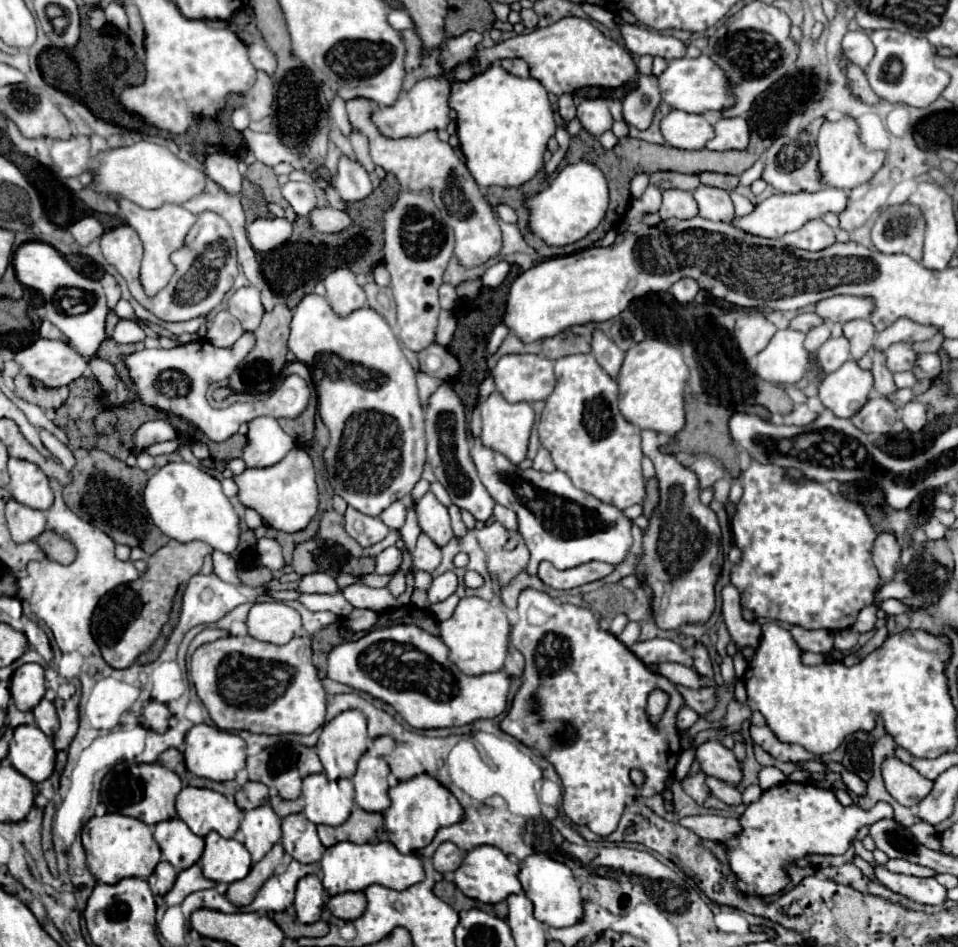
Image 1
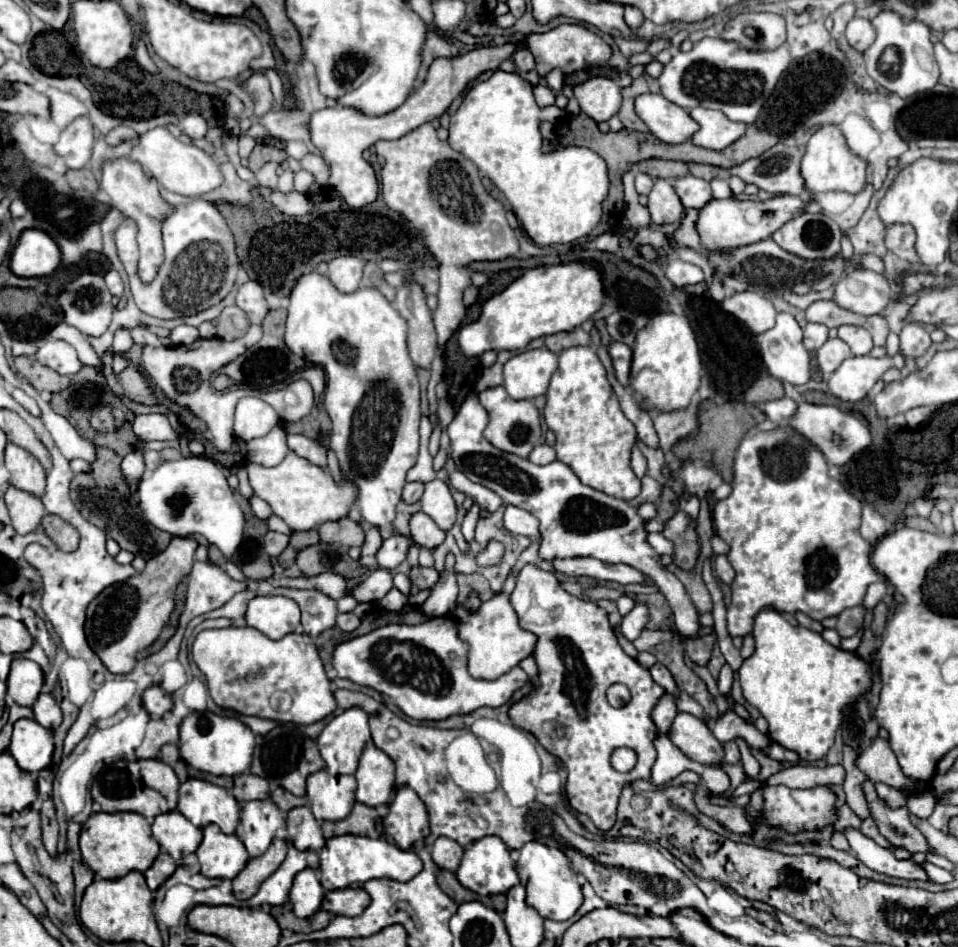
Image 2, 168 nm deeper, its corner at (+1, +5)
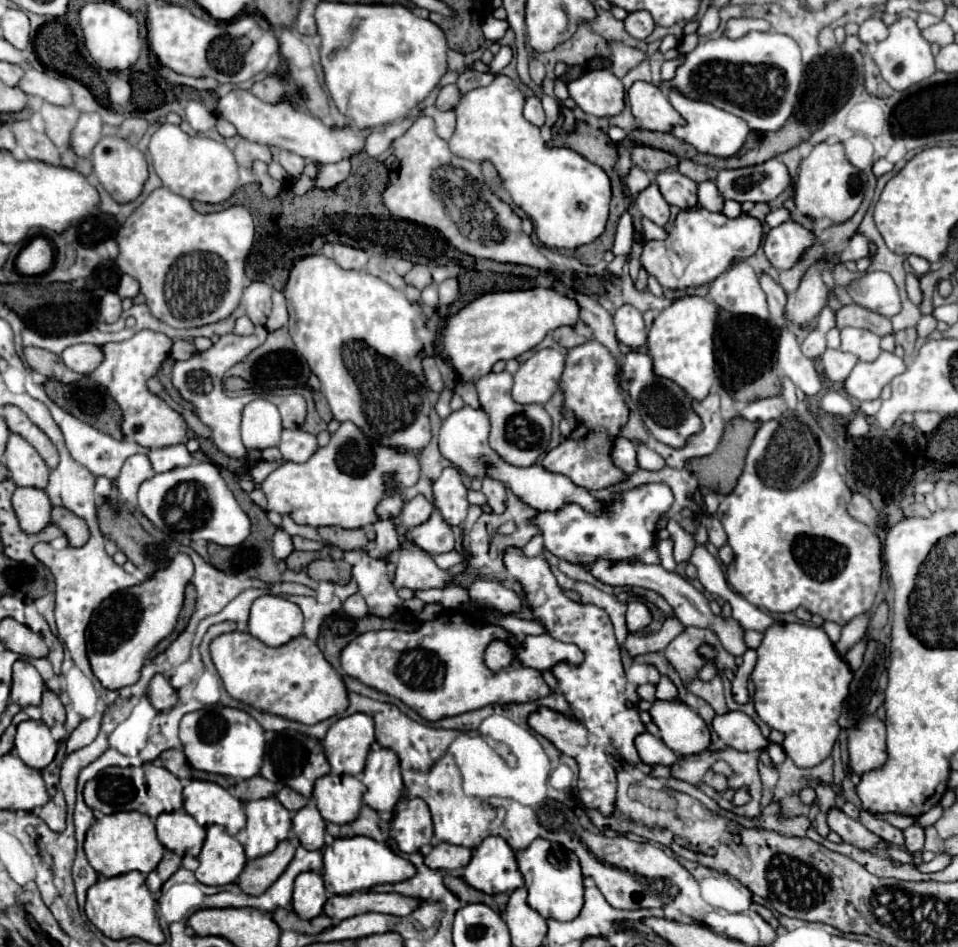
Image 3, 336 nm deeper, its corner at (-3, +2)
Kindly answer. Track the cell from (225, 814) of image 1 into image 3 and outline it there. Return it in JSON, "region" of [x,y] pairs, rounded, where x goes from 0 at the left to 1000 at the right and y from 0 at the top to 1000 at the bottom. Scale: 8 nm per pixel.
{"region":[[[195,825],[191,846],[191,854],[212,873],[231,871],[239,882],[247,882],[256,873],[254,848],[227,827]]]}

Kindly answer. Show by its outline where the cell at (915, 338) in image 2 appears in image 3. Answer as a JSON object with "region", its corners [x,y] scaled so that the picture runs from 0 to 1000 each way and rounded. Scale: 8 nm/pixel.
{"region":[[[963,333],[961,337],[959,337],[959,341],[957,341],[957,354],[961,356],[961,358],[968,358],[974,350],[976,350],[976,345],[978,345],[978,337],[974,335],[974,333]]]}

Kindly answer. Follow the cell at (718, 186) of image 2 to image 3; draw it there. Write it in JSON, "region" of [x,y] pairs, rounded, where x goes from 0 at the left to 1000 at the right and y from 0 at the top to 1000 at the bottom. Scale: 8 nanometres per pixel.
{"region":[[[744,191],[730,193],[730,214],[740,223],[755,223],[755,210],[751,210],[751,197],[746,197]]]}

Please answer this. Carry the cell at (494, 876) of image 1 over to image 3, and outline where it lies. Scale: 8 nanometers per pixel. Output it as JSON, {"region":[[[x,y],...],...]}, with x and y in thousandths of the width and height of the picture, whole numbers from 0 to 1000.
{"region":[[[508,884],[494,897],[494,905],[483,920],[483,928],[508,945],[533,943],[546,937],[538,901],[525,884]]]}

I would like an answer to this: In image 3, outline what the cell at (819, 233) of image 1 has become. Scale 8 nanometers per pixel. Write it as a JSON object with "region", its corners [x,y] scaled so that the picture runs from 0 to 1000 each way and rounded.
{"region":[[[824,231],[801,246],[796,263],[809,284],[826,284],[853,257],[855,250],[847,242]]]}

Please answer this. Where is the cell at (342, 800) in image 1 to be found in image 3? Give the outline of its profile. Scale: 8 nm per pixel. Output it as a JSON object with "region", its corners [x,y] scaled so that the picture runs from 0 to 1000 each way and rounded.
{"region":[[[337,818],[329,825],[327,844],[335,863],[343,869],[366,869],[379,848],[379,827],[366,818]]]}

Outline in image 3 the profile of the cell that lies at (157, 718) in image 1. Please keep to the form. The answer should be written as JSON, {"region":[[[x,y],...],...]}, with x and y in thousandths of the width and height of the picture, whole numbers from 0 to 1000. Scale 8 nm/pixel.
{"region":[[[162,713],[156,721],[156,732],[153,732],[158,744],[164,751],[172,751],[183,747],[185,742],[185,730],[176,723],[176,719],[170,713]]]}

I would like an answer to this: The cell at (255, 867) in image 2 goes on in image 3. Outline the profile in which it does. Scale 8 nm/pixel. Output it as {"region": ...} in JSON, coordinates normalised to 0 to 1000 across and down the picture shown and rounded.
{"region":[[[302,888],[291,890],[291,894],[283,899],[283,903],[258,909],[254,922],[247,928],[247,935],[258,945],[272,945],[300,918],[306,903],[308,903],[308,897],[304,894]]]}

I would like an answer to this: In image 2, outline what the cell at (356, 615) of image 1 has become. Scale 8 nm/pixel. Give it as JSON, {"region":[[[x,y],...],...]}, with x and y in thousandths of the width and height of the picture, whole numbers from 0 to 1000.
{"region":[[[408,621],[408,623],[404,625],[404,629],[402,629],[396,638],[398,638],[402,644],[408,644],[408,646],[419,644],[419,642],[425,638],[425,627],[416,625],[414,621]]]}

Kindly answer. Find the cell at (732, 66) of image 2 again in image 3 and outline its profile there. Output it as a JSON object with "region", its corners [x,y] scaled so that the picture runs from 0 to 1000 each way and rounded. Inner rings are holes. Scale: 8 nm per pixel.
{"region":[[[784,33],[778,39],[761,41],[761,39],[748,39],[740,41],[736,45],[730,45],[721,56],[715,58],[715,64],[707,71],[705,81],[700,86],[694,86],[692,90],[696,94],[707,94],[717,105],[736,107],[742,109],[759,119],[769,121],[776,126],[786,138],[811,138],[817,134],[822,124],[828,119],[828,111],[832,107],[832,96],[838,81],[838,69],[836,69],[836,56],[832,45],[815,35],[801,33]],[[759,90],[765,92],[765,96],[759,94]]]}

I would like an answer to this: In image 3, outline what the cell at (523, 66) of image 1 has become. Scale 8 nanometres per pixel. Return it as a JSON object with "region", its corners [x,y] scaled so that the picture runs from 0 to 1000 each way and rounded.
{"region":[[[554,62],[554,64],[552,64],[552,79],[554,79],[554,83],[556,83],[561,90],[565,90],[565,86],[569,83],[569,71],[567,71],[567,67],[561,64],[561,62]]]}

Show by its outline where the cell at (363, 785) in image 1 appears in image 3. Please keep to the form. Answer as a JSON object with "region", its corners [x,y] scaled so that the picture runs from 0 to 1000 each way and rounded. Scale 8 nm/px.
{"region":[[[391,789],[377,816],[377,827],[383,831],[379,846],[391,856],[410,856],[419,844],[421,825],[416,799],[402,789]]]}

